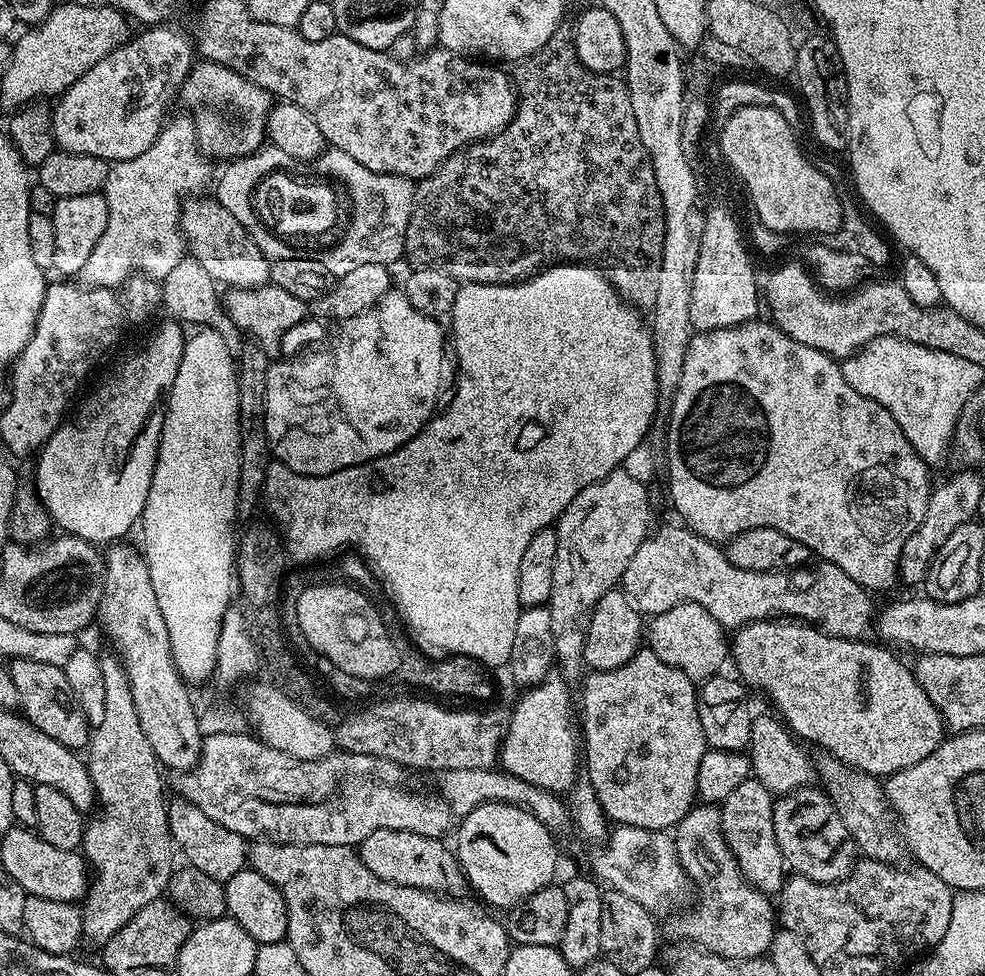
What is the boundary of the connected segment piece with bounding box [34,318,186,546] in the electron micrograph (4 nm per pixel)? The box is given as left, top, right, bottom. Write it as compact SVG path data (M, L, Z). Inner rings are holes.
M168 318L165 324L160 324L152 332L152 337L137 350L133 356L128 356L104 381L101 382L100 388L96 388L84 400L84 405L76 412L72 424L69 422L61 423L59 428L54 430L52 437L44 443L43 448L39 449L36 460L36 482L35 493L42 498L42 503L47 509L52 521L57 529L63 530L65 533L77 536L83 540L89 540L90 543L97 546L108 546L113 542L120 542L125 539L124 536L132 527L137 527L138 521L143 517L144 507L146 506L146 498L150 494L150 486L154 478L154 466L156 465L156 455L160 449L160 435L164 429L164 414L166 411L166 401L168 392L174 386L174 378L178 374L178 362L182 362L182 350L184 349L184 341L186 332L177 321Z

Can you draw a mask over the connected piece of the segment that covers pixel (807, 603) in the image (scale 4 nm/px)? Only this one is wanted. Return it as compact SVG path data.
M660 528L653 531L634 550L634 558L626 562L622 591L631 600L636 611L651 618L670 610L679 604L697 604L702 606L726 630L743 628L753 620L775 620L777 618L791 618L796 622L811 624L820 629L827 636L859 640L867 637L874 628L873 597L850 574L838 570L833 564L817 563L817 568L805 566L795 570L782 572L755 572L742 570L742 566L734 566L726 555L725 549L719 543L697 536L691 528Z

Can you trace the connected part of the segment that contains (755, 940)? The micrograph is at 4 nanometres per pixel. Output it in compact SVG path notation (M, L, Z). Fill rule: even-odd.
M697 803L676 823L674 839L676 841L678 862L685 874L688 875L697 900L696 908L690 909L689 912L684 912L685 910L677 911L663 921L663 935L669 941L687 942L727 960L753 960L759 956L767 957L768 948L774 942L774 934L778 931L778 912L773 901L772 904L768 901L771 900L769 893L759 892L741 874L738 862L722 834L719 807L714 804Z

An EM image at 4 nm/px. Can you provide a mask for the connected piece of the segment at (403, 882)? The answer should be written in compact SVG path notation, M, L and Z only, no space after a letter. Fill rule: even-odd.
M374 830L374 834L366 837L358 845L360 861L378 878L398 886L421 888L427 892L435 892L453 898L465 891L464 871L455 851L444 845L443 839L434 836L423 836L406 830Z

